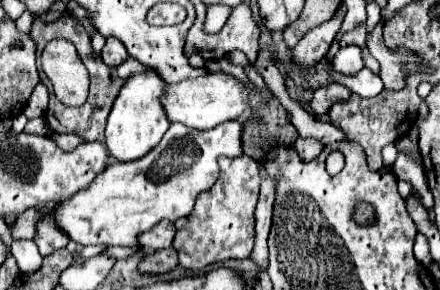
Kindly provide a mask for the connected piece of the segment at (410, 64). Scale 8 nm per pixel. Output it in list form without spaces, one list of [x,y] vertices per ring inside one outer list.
[[[376,25],[376,31],[368,39],[368,49],[380,63],[380,79],[386,89],[402,89],[404,77],[412,71],[420,71],[416,57],[412,57],[406,49],[398,49],[398,53],[390,53],[390,49],[382,41],[382,27]]]

